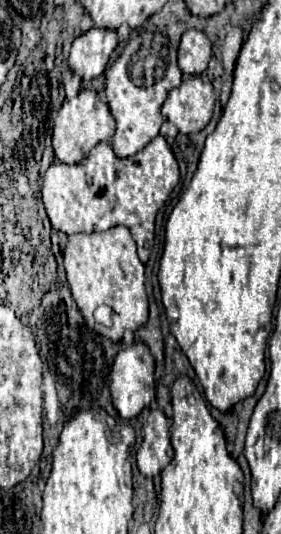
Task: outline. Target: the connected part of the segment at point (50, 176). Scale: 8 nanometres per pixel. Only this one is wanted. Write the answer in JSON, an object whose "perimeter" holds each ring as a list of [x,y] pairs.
{"perimeter":[[[159,134],[133,156],[119,158],[109,142],[99,142],[79,164],[55,160],[43,176],[43,204],[53,228],[71,232],[99,232],[123,224],[131,230],[141,262],[149,260],[153,248],[155,216],[179,182],[179,164],[171,146]]]}

